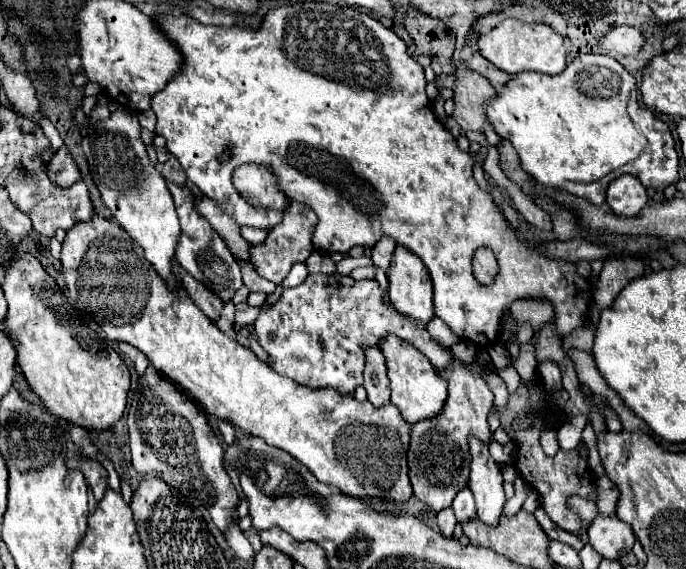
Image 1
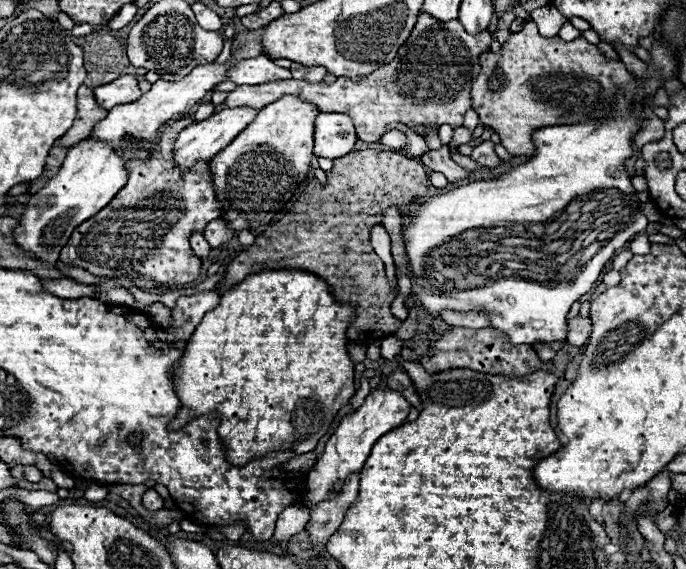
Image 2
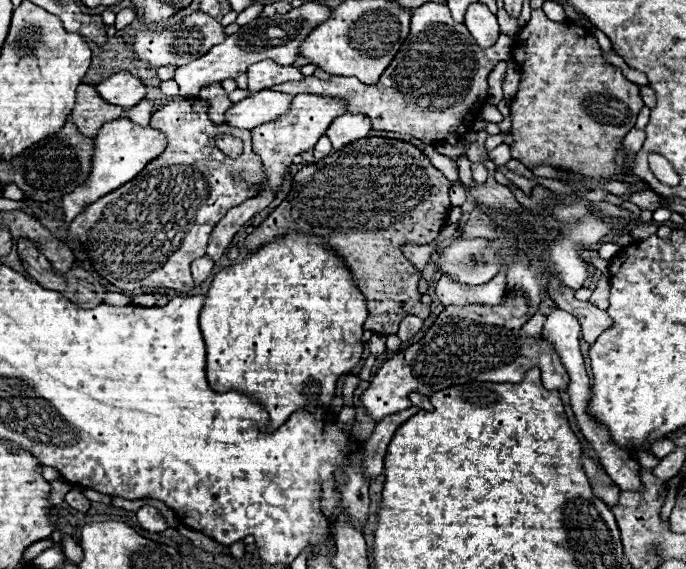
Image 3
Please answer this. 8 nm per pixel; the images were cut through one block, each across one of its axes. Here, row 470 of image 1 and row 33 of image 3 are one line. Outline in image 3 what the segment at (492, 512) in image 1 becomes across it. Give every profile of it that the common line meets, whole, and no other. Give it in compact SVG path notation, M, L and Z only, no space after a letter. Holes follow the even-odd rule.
M480 2L468 6L464 24L480 48L494 46L500 36L500 26L496 22L496 16Z

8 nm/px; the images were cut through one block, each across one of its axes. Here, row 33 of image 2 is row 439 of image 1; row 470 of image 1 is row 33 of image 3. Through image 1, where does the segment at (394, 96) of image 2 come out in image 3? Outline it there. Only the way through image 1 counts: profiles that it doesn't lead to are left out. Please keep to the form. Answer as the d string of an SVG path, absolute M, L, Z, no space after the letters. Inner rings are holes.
M424 4L412 14L410 34L406 36L396 58L390 62L380 82L374 86L362 84L352 76L332 76L330 80L318 80L306 76L300 82L284 82L272 90L286 94L318 94L344 98L350 112L366 114L372 120L374 130L410 134L426 144L444 140L448 136L464 136L478 112L486 102L488 74L500 60L508 60L512 54L512 38L500 36L492 48L482 50L464 24L450 18L446 4Z

